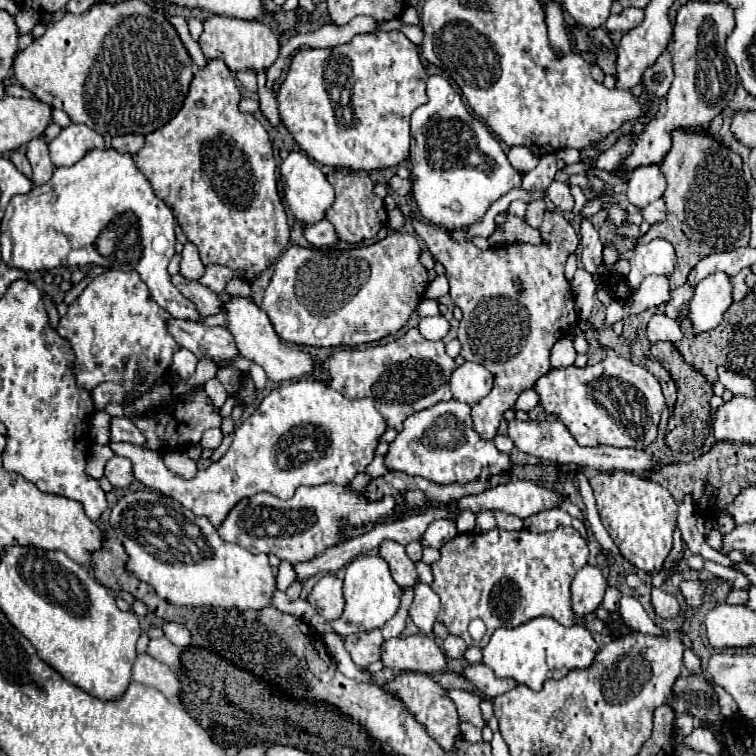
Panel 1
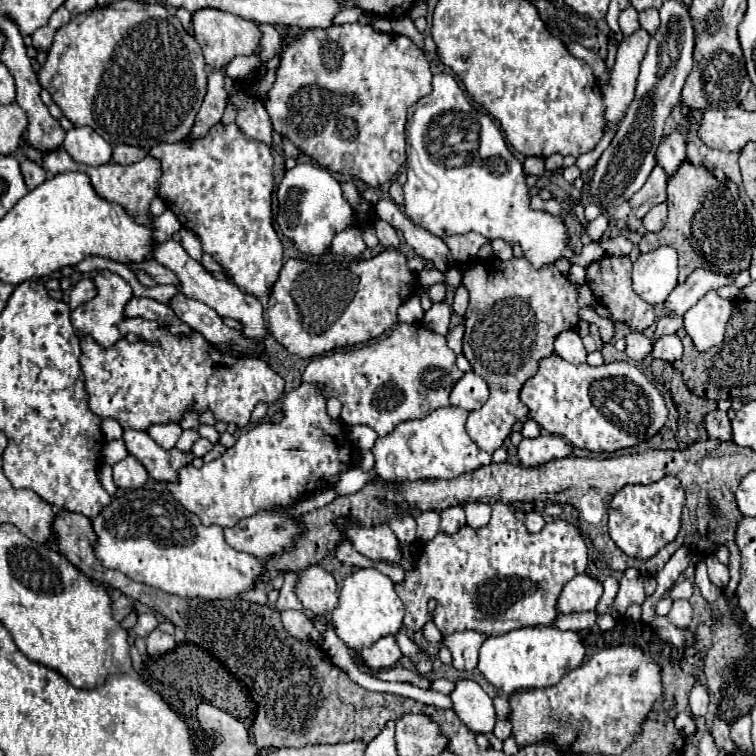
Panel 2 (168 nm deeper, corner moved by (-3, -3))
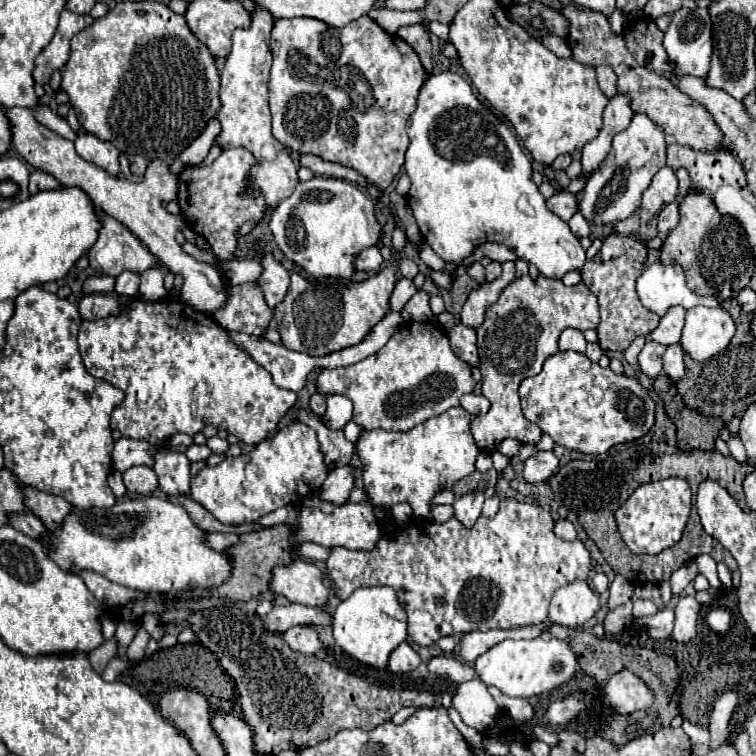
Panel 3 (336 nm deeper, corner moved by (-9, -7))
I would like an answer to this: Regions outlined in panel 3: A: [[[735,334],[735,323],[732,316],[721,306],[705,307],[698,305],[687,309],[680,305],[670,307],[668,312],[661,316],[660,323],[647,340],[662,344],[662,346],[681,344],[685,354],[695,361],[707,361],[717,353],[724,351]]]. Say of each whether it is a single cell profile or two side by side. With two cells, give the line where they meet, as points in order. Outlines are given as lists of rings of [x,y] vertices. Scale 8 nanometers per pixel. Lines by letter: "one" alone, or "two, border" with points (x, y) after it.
A: two, border (686, 310), (682, 327), (679, 343)

